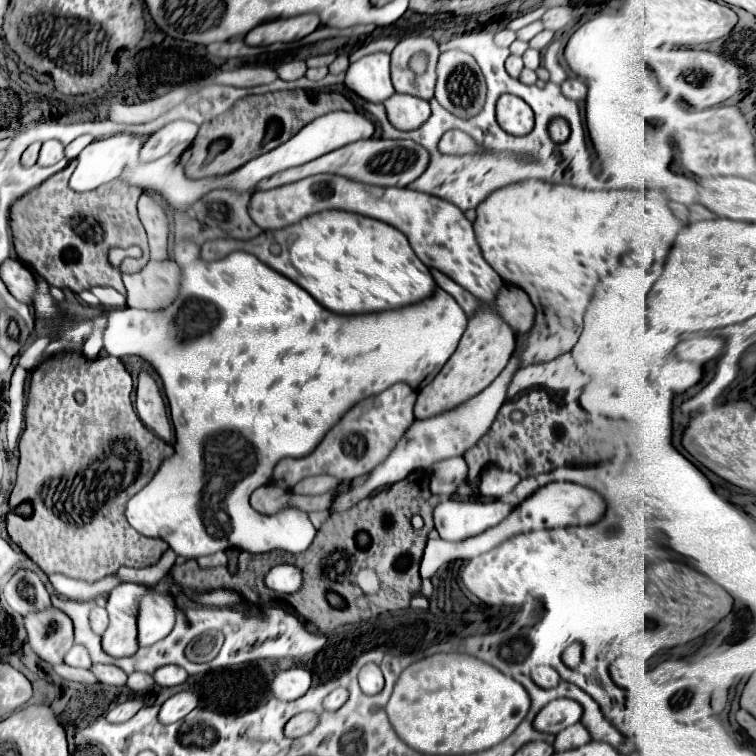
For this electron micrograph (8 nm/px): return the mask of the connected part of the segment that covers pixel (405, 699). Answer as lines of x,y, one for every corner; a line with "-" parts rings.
434,653
400,673
386,711
396,735
412,749
426,755
466,755
490,749
504,741
526,717
528,707
530,697
526,689
496,667
466,653

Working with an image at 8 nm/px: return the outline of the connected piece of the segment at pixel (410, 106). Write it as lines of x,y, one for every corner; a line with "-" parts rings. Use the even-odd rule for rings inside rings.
394,93
388,101
384,101
388,111
388,121
400,131
418,129
430,117
430,105
424,99
412,95

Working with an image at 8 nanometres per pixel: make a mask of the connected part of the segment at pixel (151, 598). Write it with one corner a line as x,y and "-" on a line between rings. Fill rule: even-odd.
150,591
140,599
138,611
138,639
140,647
154,645
164,639
176,621
176,599
172,593

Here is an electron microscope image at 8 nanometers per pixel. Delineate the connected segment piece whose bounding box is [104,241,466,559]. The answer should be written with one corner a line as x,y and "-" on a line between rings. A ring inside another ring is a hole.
180,241
174,245
174,261
180,263
180,267
182,267
182,285
180,285
178,299
166,311
152,313
152,311
124,307
124,309
108,311
108,315
106,315
108,329
104,333
104,351
108,355
120,357
120,359
130,357
130,355
142,357
158,371
158,375
162,377
164,389
166,389
166,397
170,397
170,417
172,417
174,433
176,433
174,455
164,459
164,463
158,467
158,471
150,479
150,483
128,501
126,519
138,533
142,533
146,537
164,539
170,547
174,547
174,551
180,557
186,557
186,559
196,559
200,555
212,555
216,551
226,551
232,547
236,547
240,551
248,551
248,553
266,553
272,549
282,549
288,553
302,553
310,547
310,543
316,535
316,529
310,523
308,515
302,511
294,511
292,513
292,527
282,527
282,517
268,517
268,515
262,515
250,507
248,497
252,495
252,491
270,481
272,471
280,459
310,455
318,447
320,439
324,439
324,435
342,419
342,415
346,411
350,411
360,399
366,399
366,395
378,395
380,391
384,391
386,387
390,387
398,381
408,383
412,389
420,389
422,385
428,385
438,375
438,371
442,369
446,359
450,359
450,355
456,351
456,343
460,341
460,335
466,329
466,315
460,309
460,305
440,287
436,287
436,295
424,299
424,303
414,303
412,307
400,307
400,309
382,311
382,313
368,313
368,315
334,315
332,311
328,311
320,303
316,303
316,299
312,299
308,295
308,291
304,291
300,285
292,283
288,277
280,275
278,271
272,271
270,267
266,267
254,255
250,255
246,251
234,251
228,257
224,257
220,261
212,261
212,263
202,261
198,257
198,253
200,253
200,249
194,243

